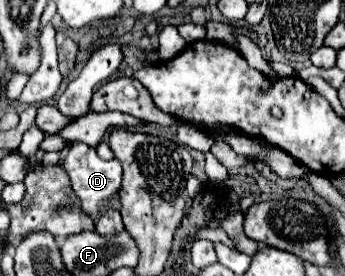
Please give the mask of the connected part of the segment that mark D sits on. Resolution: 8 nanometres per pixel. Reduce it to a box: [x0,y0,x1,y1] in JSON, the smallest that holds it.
[60,141,122,217]

